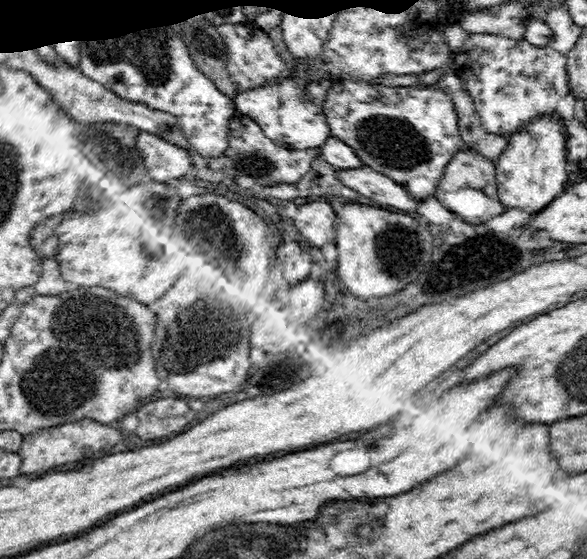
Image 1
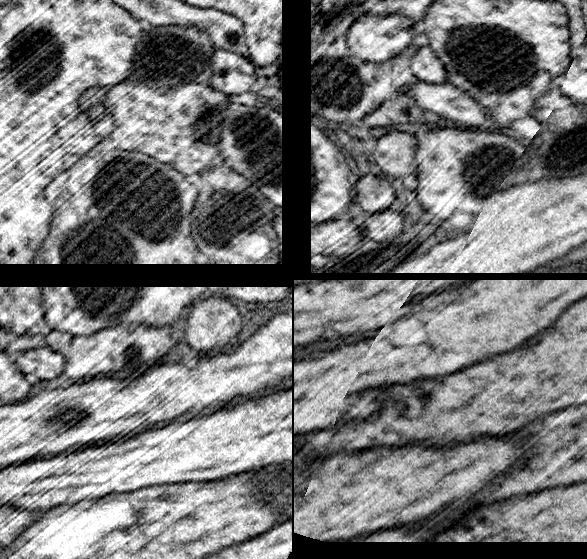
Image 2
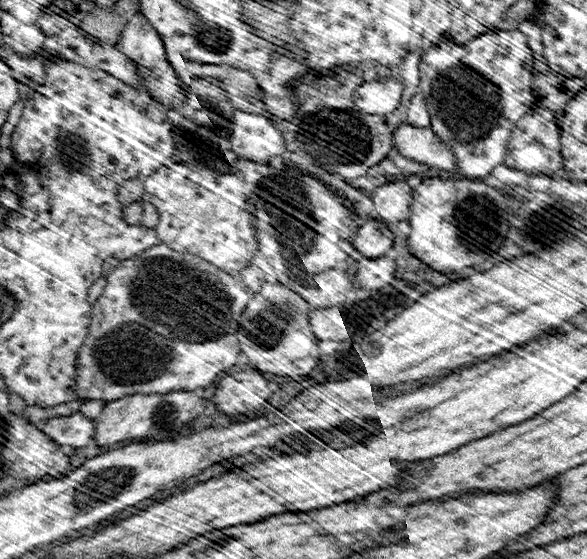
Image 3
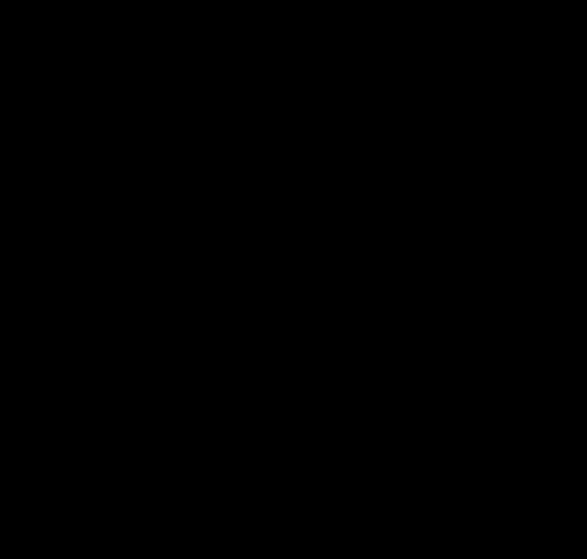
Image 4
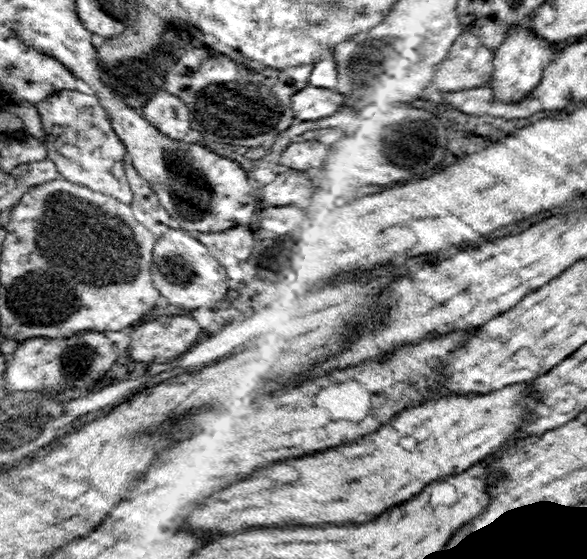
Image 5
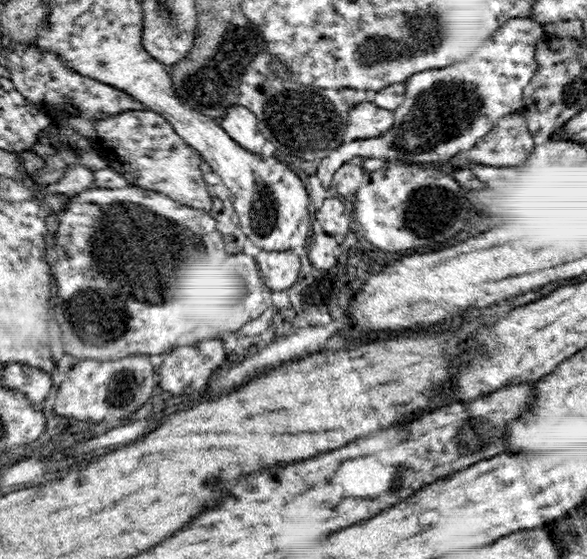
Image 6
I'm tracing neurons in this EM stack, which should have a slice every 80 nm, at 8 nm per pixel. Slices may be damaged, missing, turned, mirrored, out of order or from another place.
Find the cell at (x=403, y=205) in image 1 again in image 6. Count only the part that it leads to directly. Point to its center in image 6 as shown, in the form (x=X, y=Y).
(x=366, y=121)

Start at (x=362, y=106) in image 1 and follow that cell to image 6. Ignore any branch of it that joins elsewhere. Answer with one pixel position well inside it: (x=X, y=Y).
(x=450, y=110)

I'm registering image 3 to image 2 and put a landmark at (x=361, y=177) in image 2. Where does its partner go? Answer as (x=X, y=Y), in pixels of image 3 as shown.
(x=360, y=220)

